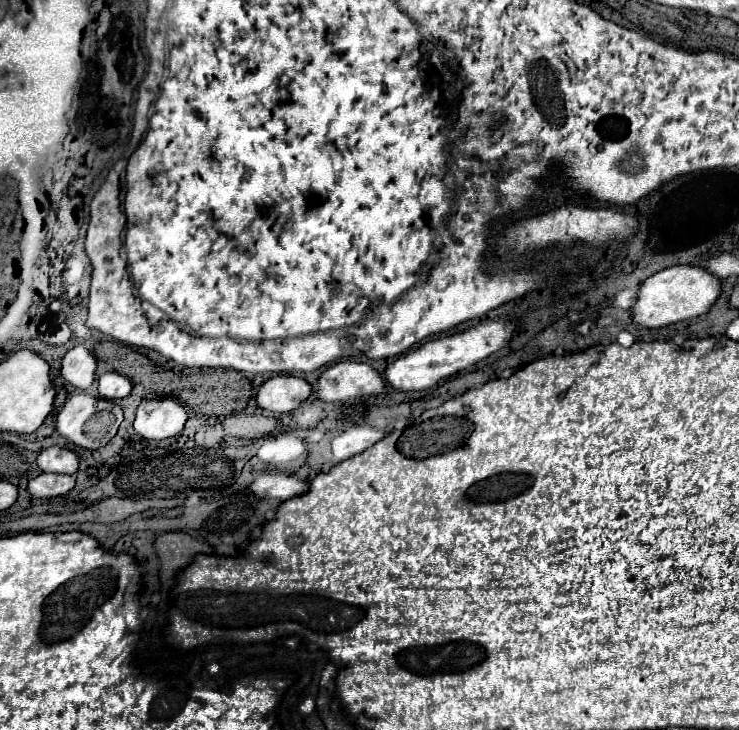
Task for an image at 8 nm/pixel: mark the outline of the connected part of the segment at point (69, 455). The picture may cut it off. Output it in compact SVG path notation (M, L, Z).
M63 447L43 449L37 457L37 463L45 473L63 473L63 475L75 475L79 467L77 455Z

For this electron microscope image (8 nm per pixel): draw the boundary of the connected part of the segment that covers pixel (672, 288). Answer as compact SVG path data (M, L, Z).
M675 265L649 277L641 287L633 305L633 321L643 327L667 327L685 319L705 315L721 295L721 281L703 267Z

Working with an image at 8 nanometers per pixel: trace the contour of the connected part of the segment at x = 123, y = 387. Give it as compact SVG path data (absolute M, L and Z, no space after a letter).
M115 371L103 373L103 375L99 377L97 385L99 385L99 395L101 395L103 399L109 399L109 401L127 397L127 395L131 393L131 387L133 387L127 377L123 377L123 375L115 373Z

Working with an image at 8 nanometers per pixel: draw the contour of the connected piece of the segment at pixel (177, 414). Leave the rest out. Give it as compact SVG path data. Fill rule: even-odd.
M151 399L143 401L137 409L135 417L135 433L153 439L153 441L163 441L169 437L175 437L183 431L187 421L185 407L179 405L175 399Z

